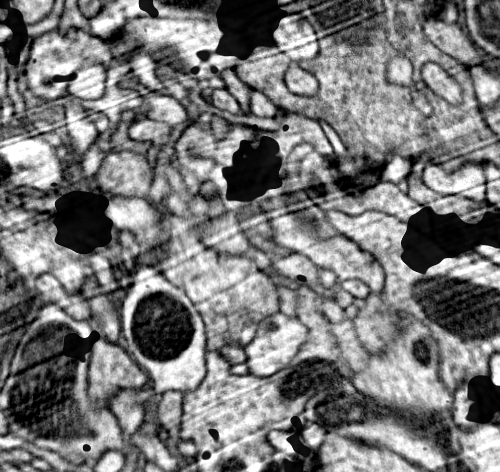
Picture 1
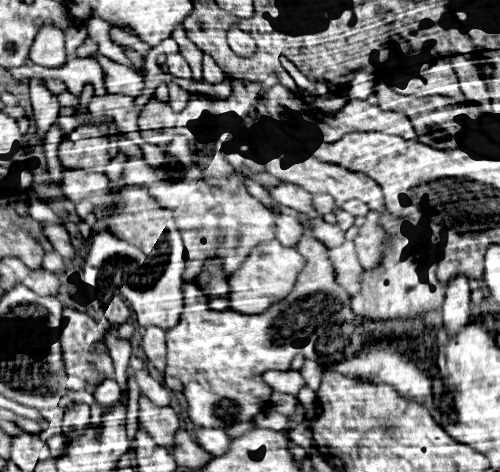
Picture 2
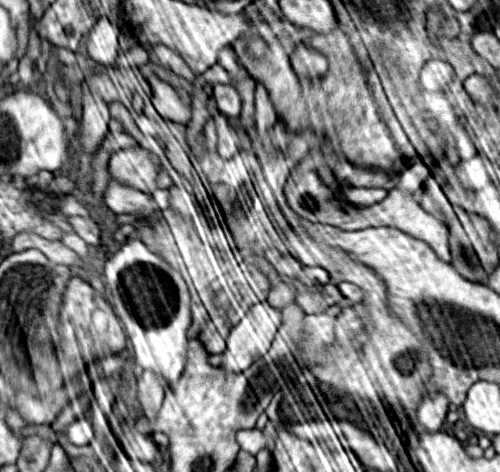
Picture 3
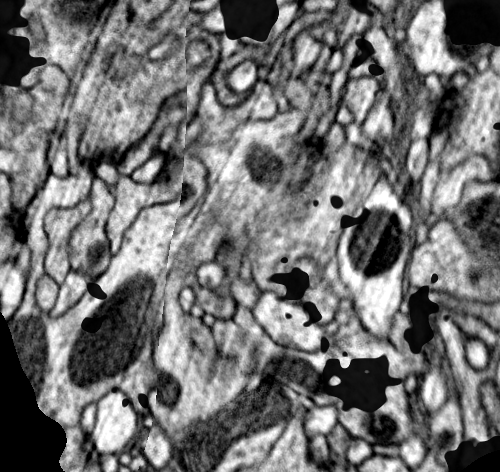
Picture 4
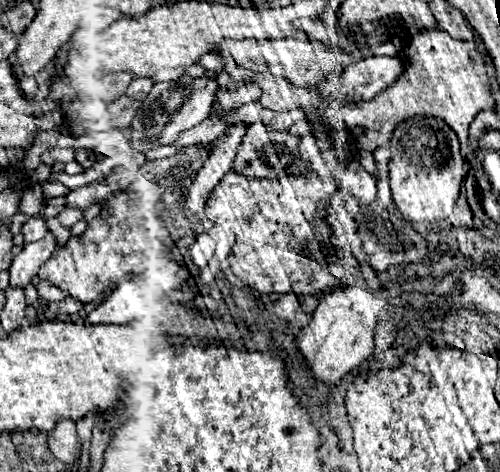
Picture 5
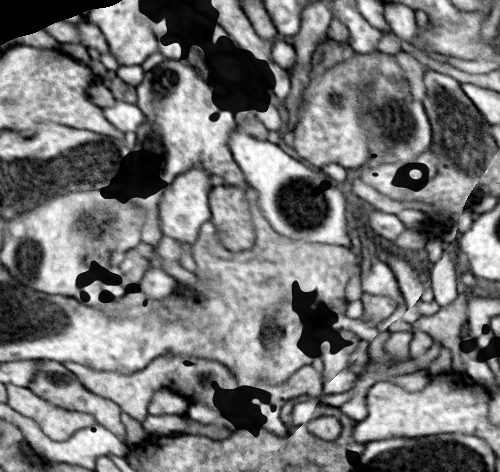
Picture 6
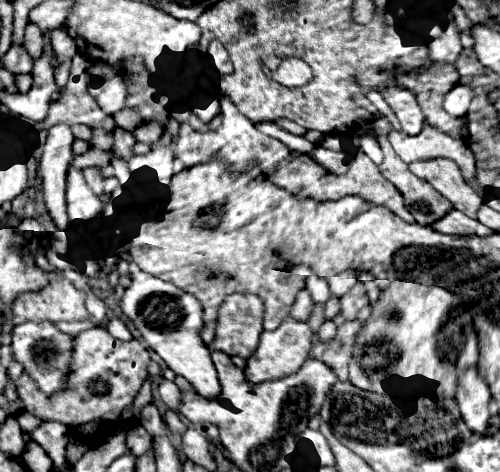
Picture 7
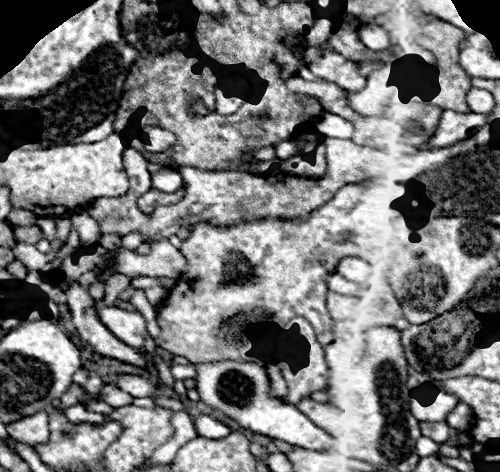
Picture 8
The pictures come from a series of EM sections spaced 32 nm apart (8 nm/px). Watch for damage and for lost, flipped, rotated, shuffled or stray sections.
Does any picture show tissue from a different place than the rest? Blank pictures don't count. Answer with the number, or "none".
5

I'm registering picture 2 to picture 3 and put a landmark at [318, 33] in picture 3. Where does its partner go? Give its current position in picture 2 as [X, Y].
[242, 18]

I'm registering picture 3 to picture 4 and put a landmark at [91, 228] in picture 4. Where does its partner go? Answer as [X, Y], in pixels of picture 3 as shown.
[460, 223]

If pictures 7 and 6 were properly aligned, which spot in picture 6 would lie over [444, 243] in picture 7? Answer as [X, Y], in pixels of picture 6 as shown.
[24, 347]

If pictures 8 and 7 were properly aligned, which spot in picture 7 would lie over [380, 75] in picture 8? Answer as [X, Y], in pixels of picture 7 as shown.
[433, 135]

